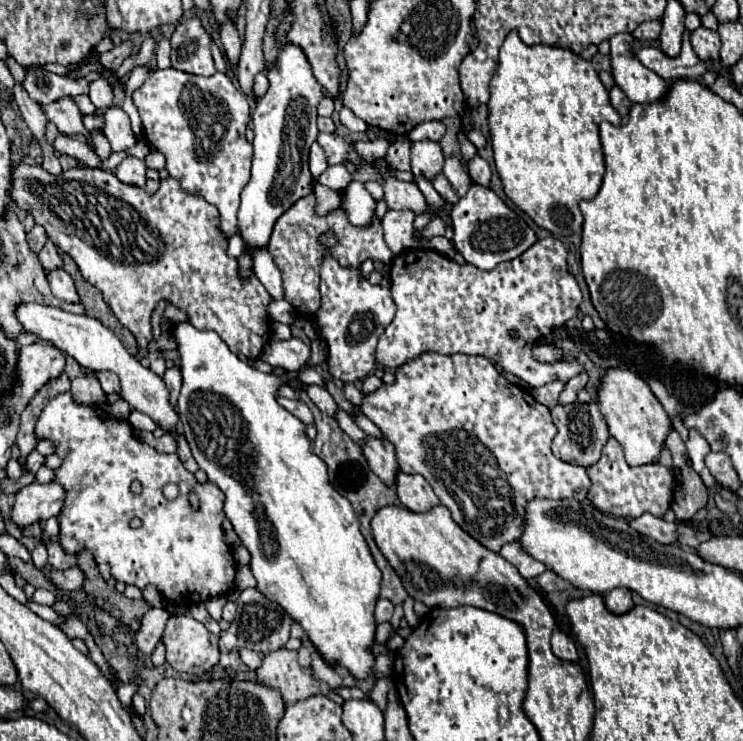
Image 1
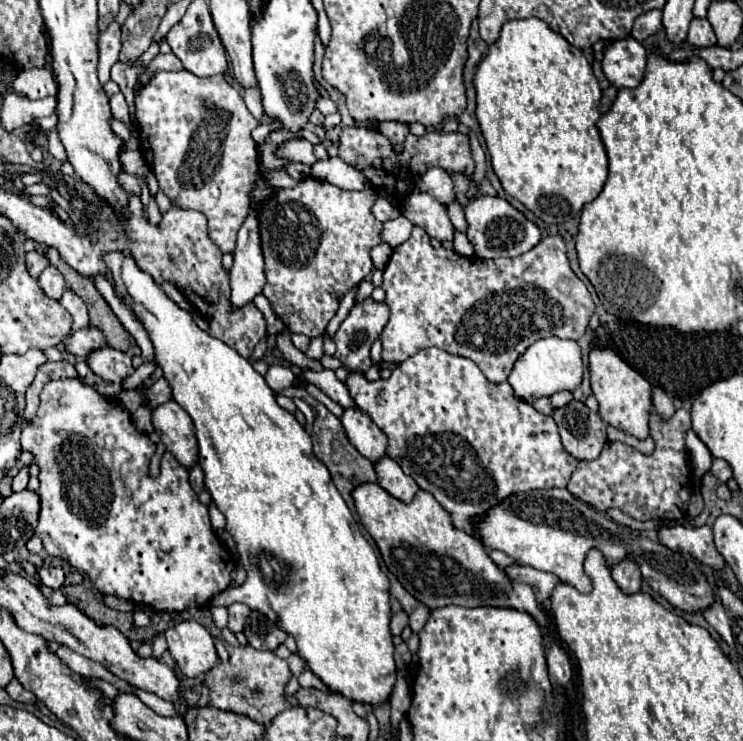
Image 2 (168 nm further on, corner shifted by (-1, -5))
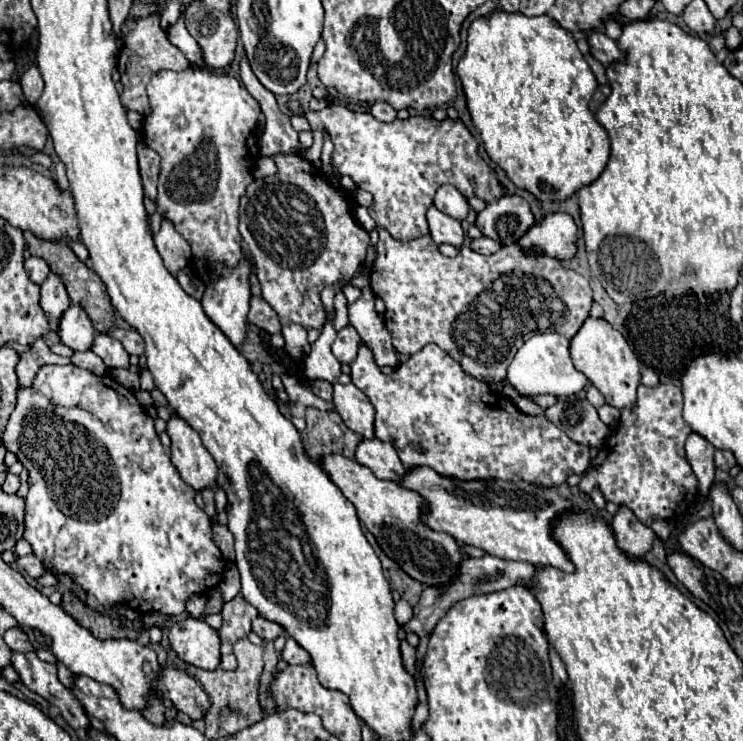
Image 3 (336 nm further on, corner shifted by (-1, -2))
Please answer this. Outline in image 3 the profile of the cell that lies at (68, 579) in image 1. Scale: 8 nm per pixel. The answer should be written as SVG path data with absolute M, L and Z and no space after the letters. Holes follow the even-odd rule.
M28 554L28 556L18 556L16 558L16 564L20 570L24 570L26 574L30 574L32 578L38 578L44 574L44 566L42 562L34 556L34 554Z

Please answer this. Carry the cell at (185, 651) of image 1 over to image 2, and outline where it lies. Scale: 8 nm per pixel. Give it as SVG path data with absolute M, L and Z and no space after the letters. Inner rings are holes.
M182 621L168 629L166 641L176 665L188 677L206 675L218 663L212 635L196 621Z

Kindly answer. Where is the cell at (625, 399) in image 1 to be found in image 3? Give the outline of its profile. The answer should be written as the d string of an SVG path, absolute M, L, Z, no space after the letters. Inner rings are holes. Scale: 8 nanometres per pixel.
M588 316L576 336L570 340L570 358L574 366L592 382L592 386L602 392L610 406L634 406L636 388L640 386L640 362L626 338L610 322Z

